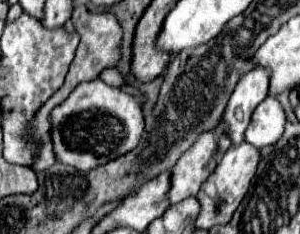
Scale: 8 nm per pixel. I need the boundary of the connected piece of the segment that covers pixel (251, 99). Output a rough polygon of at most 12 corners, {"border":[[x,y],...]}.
{"border":[[268,69],[238,81],[222,117],[234,145],[252,111],[268,97]]}

